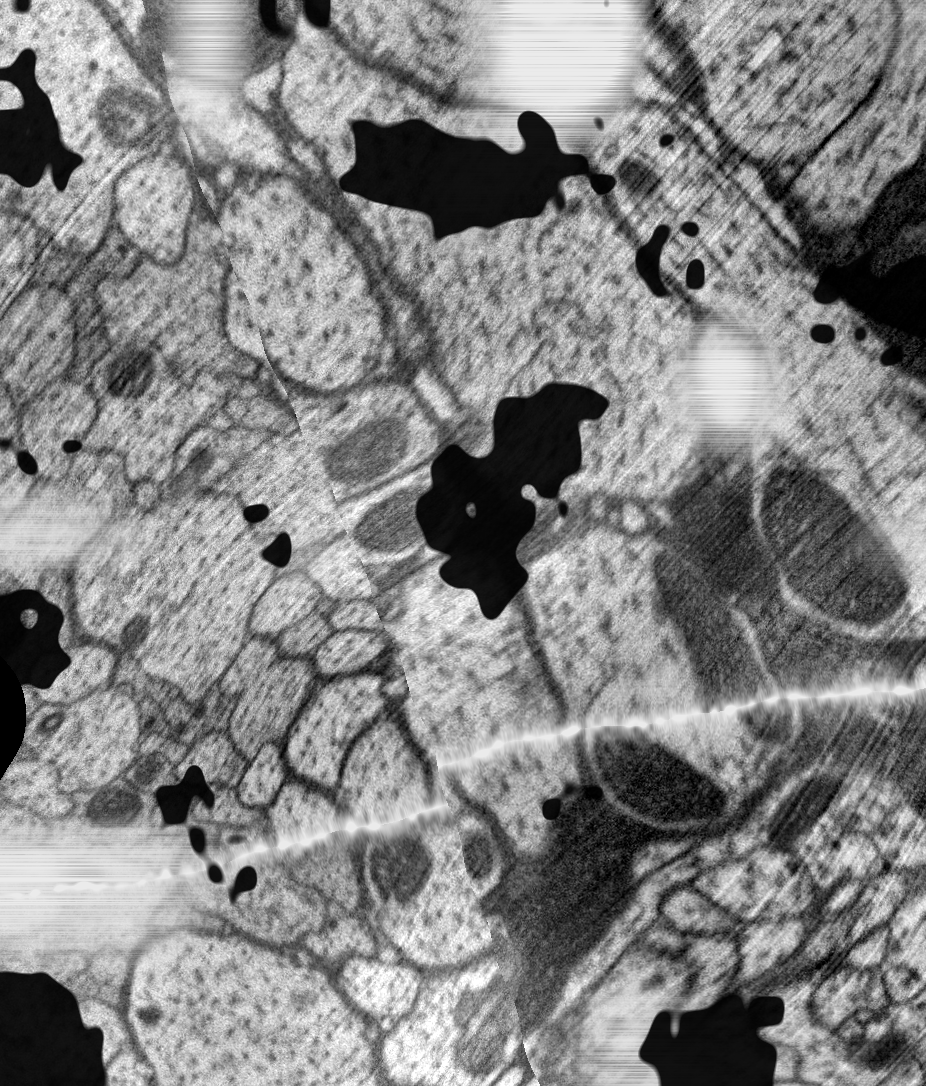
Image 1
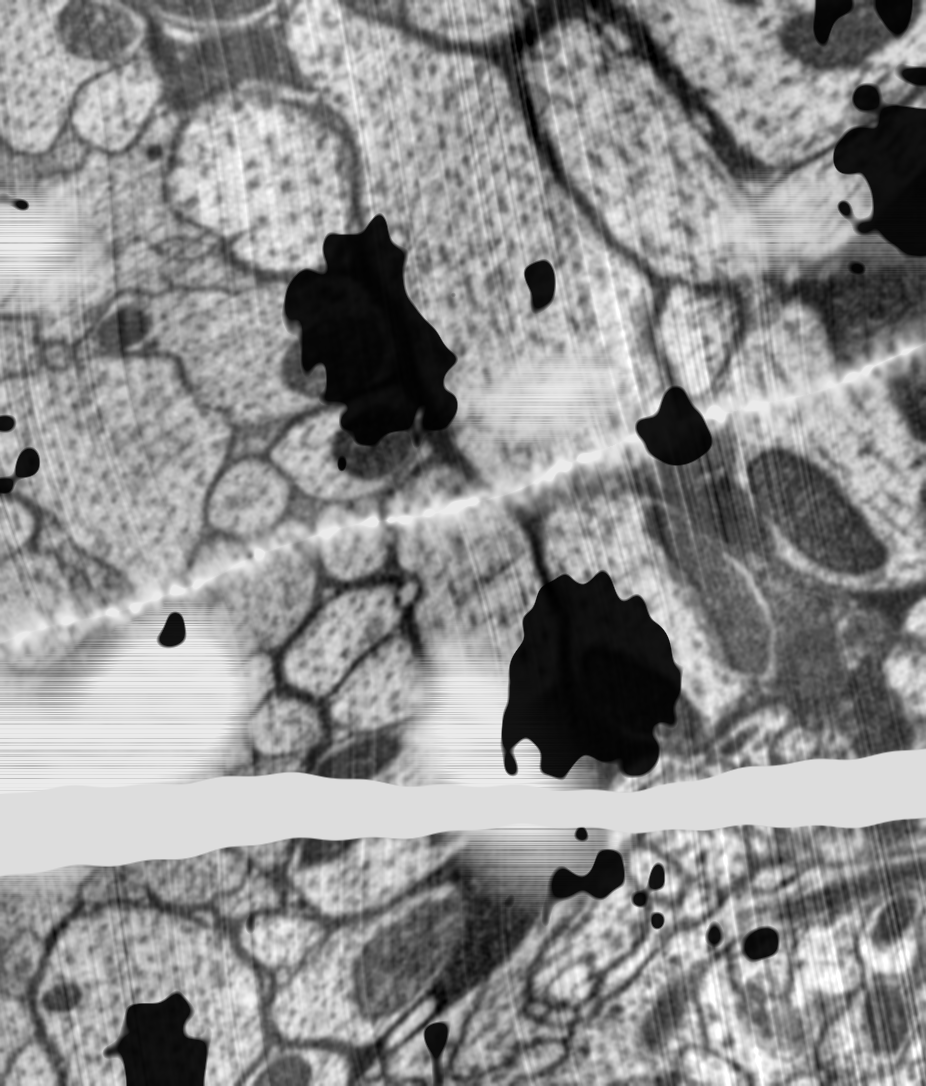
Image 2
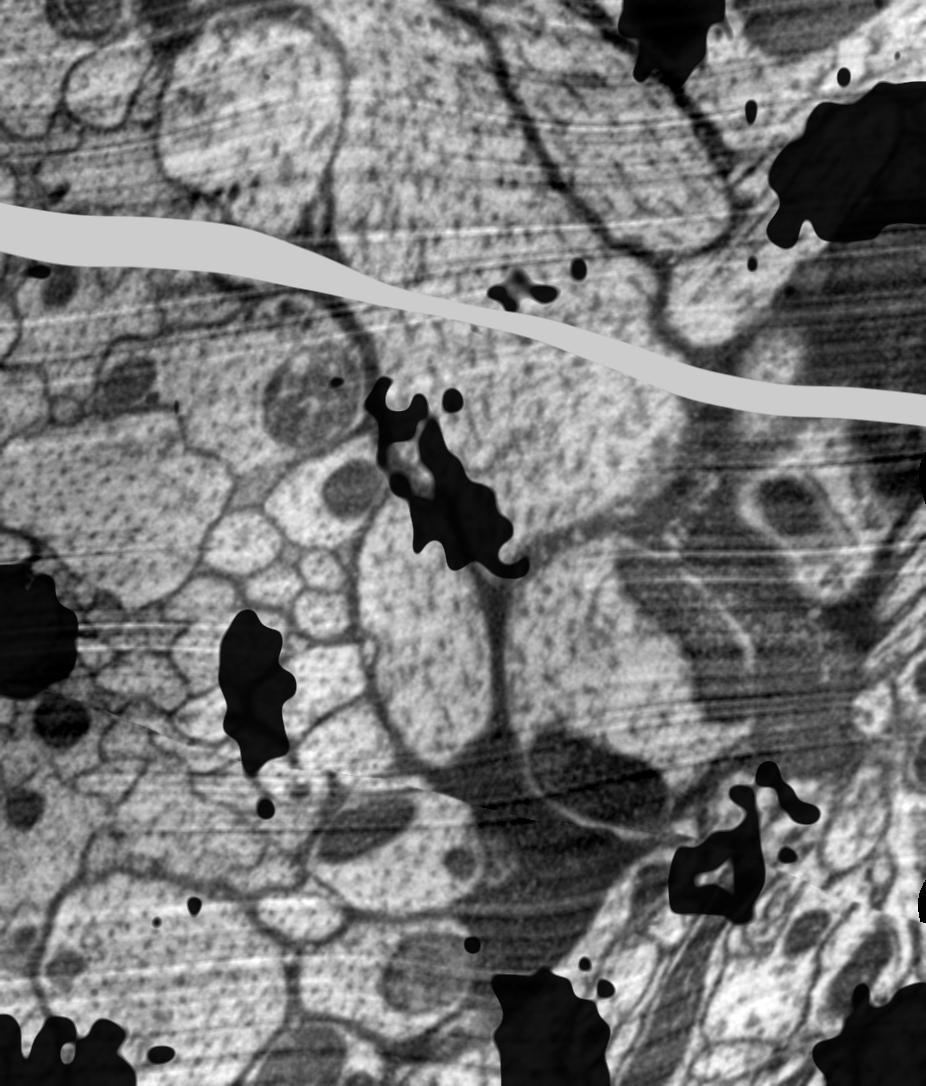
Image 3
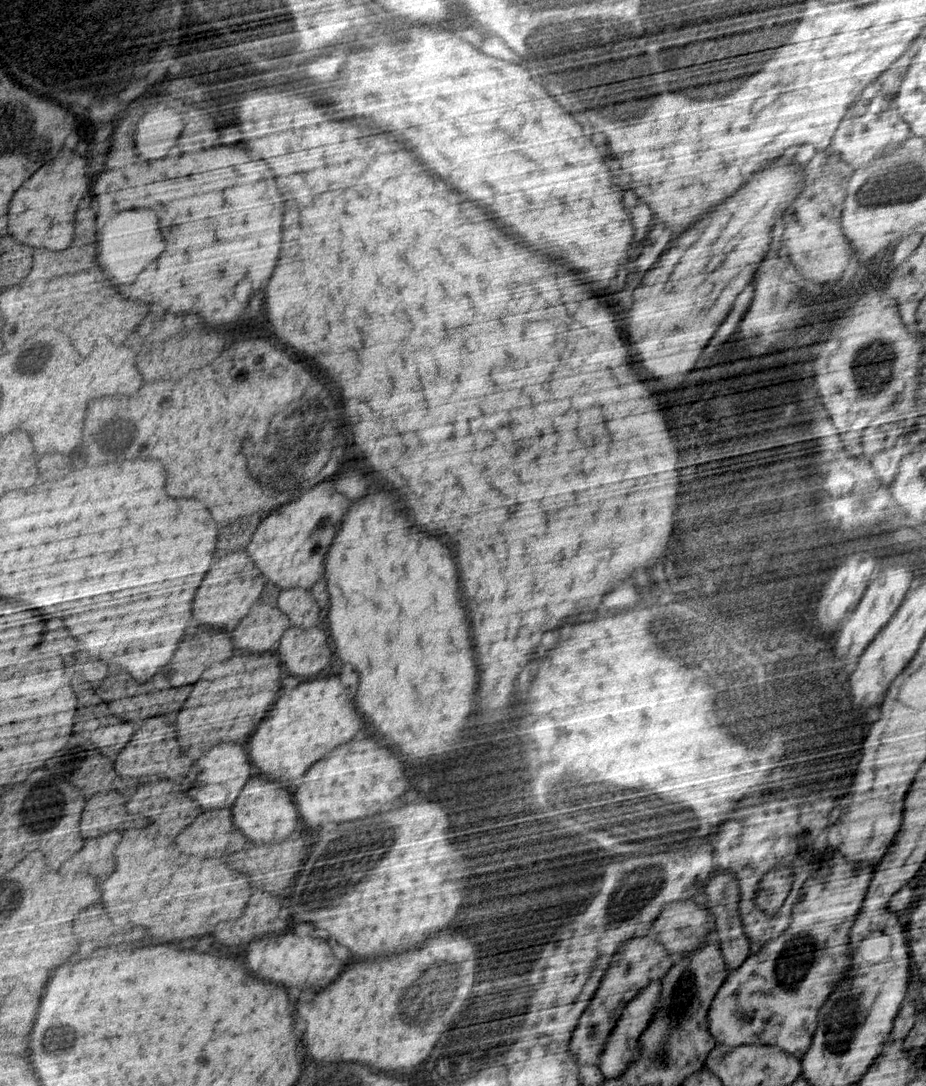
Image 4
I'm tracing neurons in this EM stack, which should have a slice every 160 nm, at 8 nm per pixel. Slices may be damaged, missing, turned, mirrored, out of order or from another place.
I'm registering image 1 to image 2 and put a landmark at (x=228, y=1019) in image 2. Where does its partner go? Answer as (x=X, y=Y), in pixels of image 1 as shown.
(x=337, y=1063)

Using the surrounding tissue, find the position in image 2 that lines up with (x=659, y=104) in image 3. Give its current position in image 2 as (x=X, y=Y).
(x=661, y=101)

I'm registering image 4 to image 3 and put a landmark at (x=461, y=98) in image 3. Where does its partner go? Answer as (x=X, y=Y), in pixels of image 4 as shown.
(x=391, y=193)

